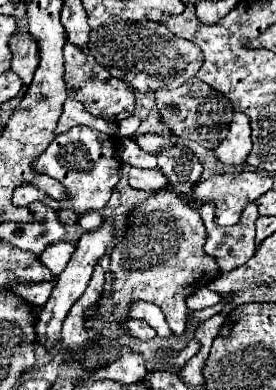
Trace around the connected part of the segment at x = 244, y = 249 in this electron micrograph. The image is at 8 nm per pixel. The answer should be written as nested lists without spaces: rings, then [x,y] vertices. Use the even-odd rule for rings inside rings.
[[[255,203],[243,209],[241,221],[233,227],[215,225],[211,205],[203,205],[199,213],[207,227],[205,253],[217,261],[221,273],[229,273],[245,265],[249,257],[255,255],[255,221],[259,217]]]

